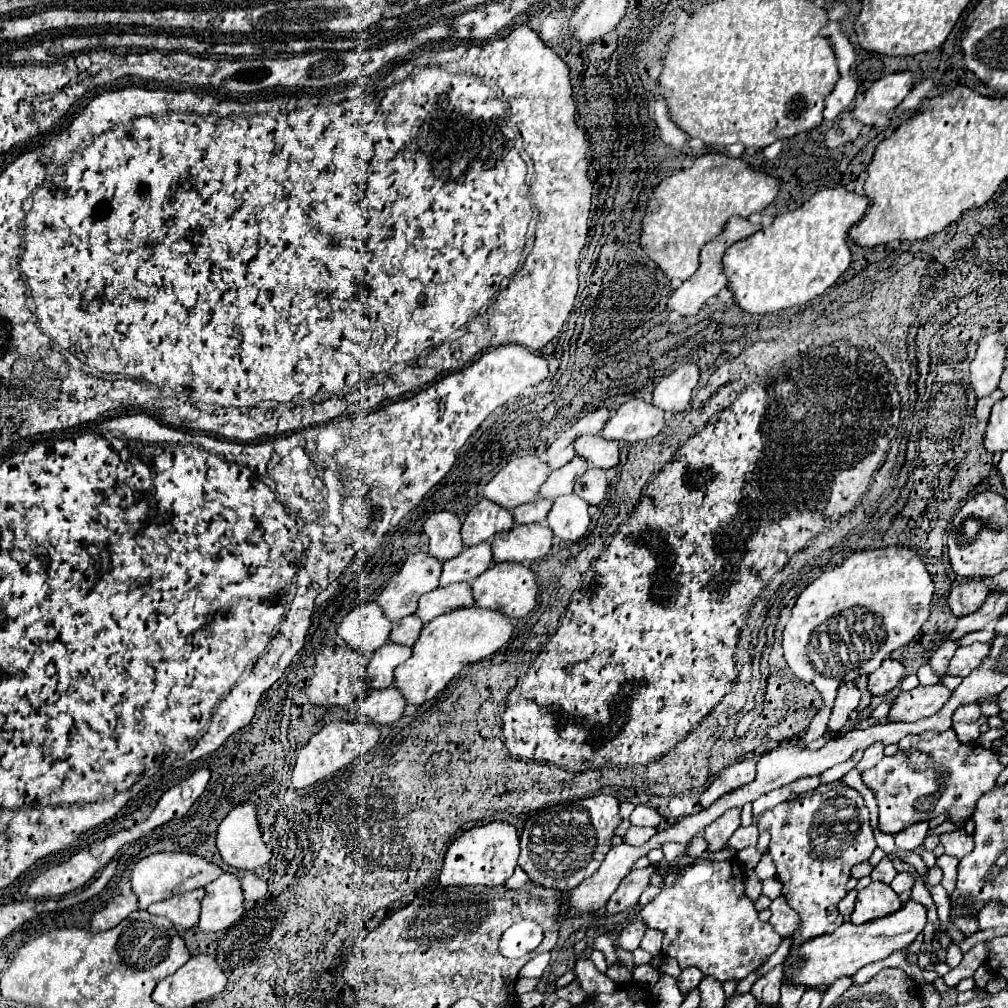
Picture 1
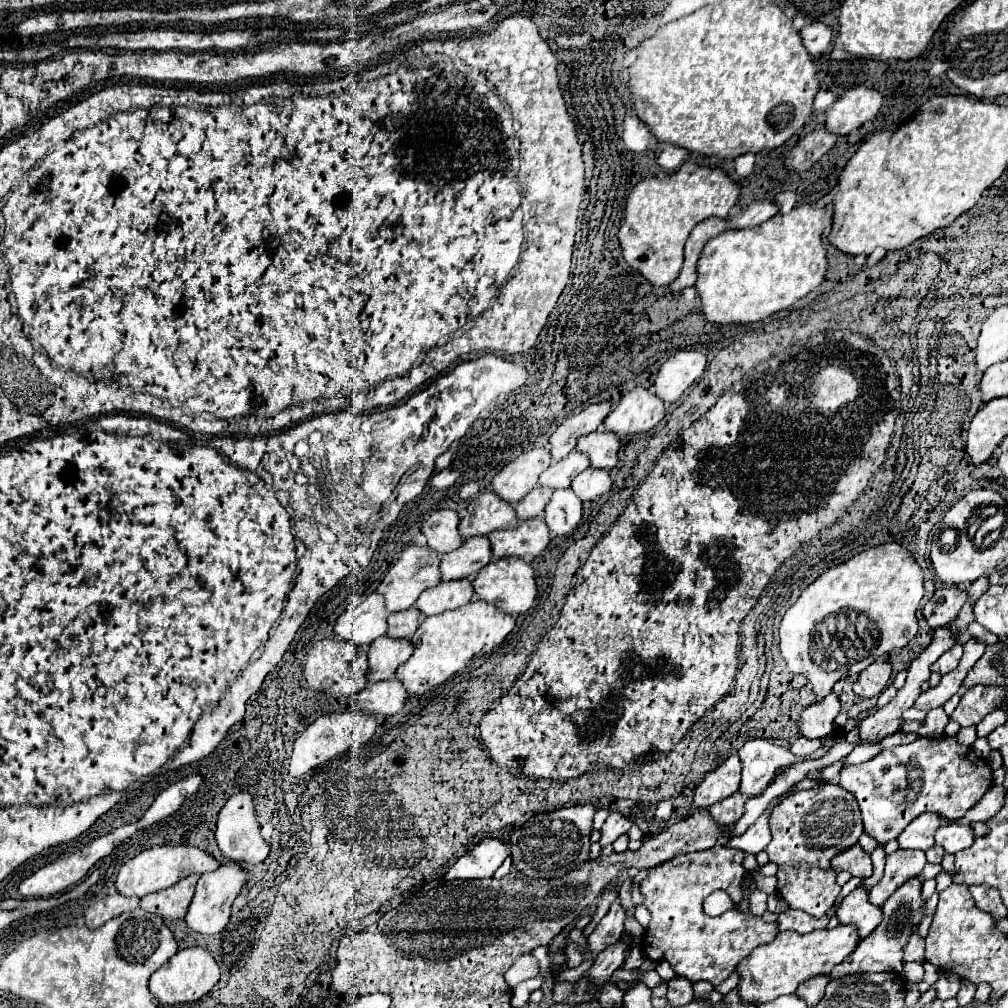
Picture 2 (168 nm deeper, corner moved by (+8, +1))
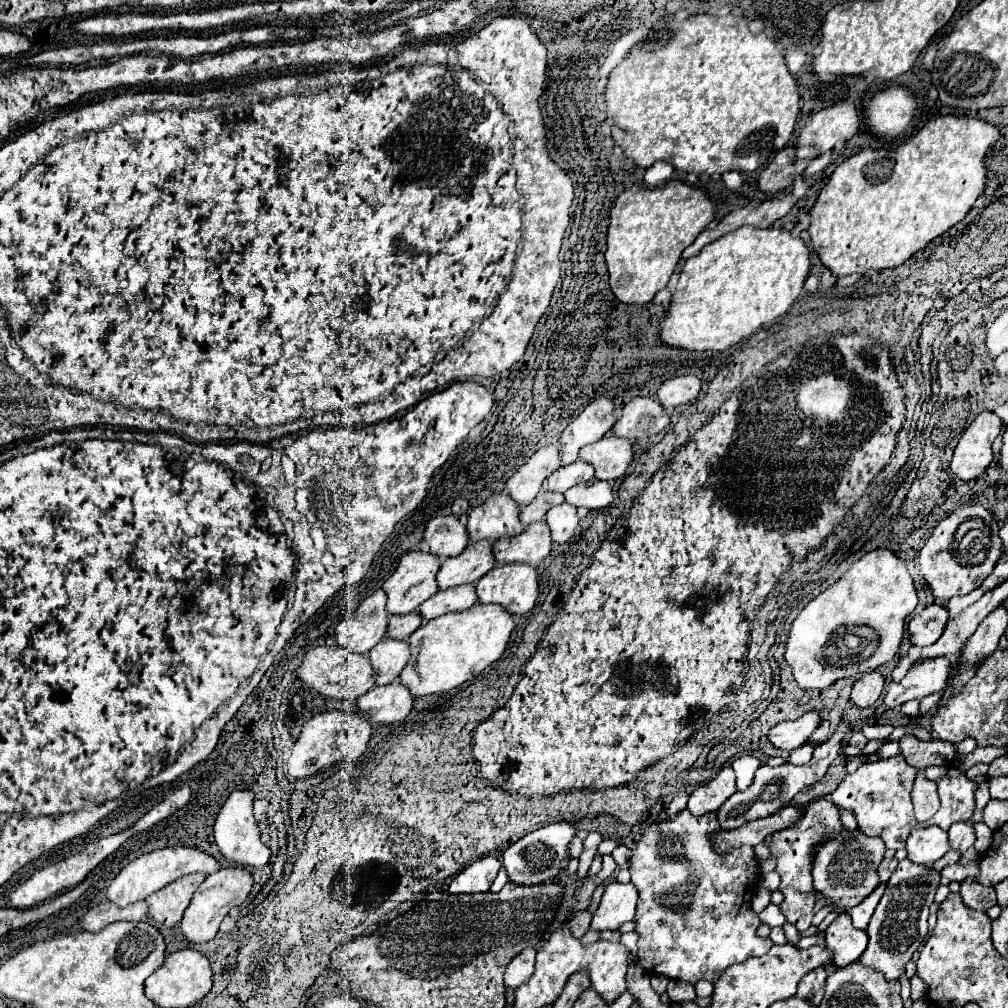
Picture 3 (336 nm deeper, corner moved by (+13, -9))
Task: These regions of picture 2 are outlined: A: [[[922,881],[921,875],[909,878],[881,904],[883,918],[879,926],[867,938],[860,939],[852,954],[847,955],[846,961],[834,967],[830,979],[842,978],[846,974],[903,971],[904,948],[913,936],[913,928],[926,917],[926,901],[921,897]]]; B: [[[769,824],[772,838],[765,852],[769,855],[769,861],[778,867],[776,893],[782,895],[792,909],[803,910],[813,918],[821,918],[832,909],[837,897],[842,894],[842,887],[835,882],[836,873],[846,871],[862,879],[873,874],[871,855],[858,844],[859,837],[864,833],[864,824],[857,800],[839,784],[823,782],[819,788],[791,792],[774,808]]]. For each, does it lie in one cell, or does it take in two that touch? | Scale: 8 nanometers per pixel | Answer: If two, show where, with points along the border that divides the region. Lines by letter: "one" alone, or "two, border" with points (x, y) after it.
A: one
B: two, border (857, 843), (839, 851), (829, 861), (830, 866), (836, 872)

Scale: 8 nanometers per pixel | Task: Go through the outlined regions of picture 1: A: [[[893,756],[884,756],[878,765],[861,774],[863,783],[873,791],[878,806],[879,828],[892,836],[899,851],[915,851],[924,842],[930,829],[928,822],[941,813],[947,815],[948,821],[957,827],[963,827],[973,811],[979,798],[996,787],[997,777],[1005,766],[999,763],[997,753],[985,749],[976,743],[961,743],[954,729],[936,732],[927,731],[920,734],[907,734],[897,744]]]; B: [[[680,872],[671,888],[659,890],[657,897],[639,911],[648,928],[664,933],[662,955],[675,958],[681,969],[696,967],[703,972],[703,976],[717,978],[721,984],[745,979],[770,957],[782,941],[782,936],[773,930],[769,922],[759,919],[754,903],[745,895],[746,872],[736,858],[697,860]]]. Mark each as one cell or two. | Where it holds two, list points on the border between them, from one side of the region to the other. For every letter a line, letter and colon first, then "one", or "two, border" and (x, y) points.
A: two, border (927, 822), (924, 820), (915, 822), (891, 835)
B: one

